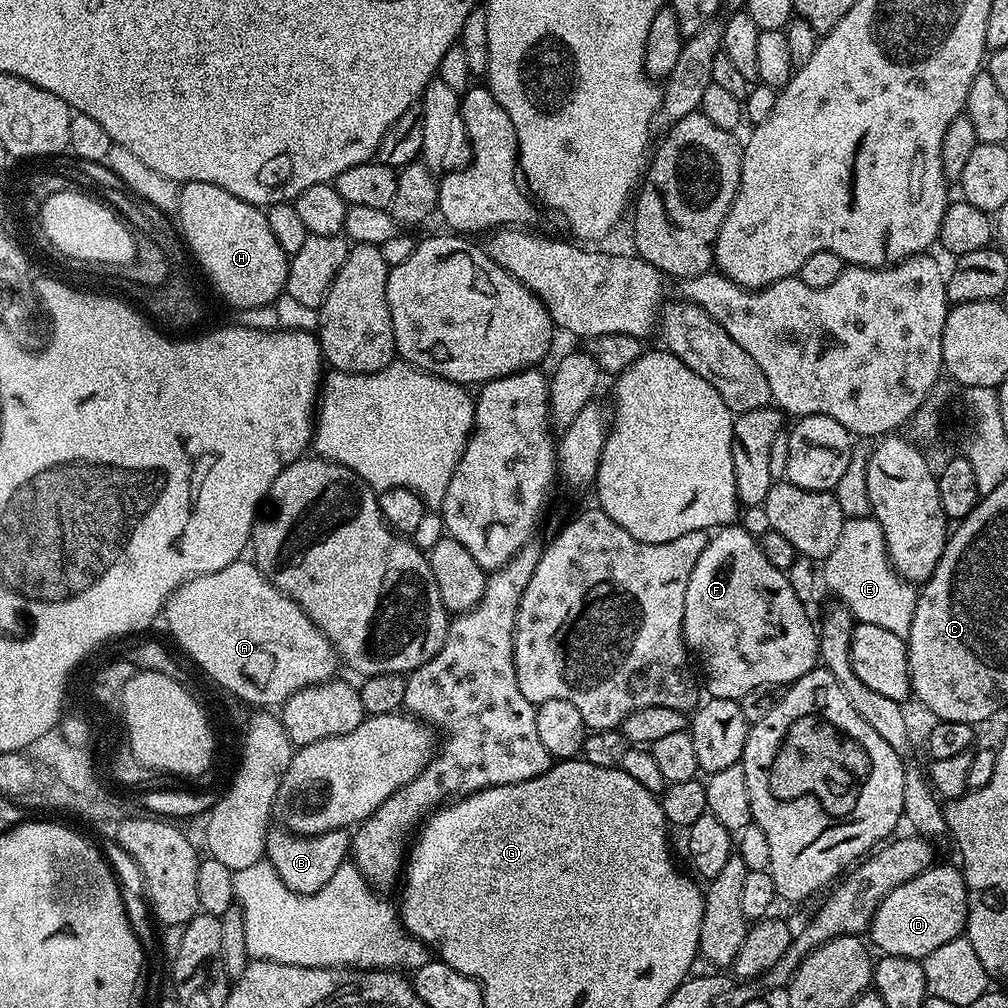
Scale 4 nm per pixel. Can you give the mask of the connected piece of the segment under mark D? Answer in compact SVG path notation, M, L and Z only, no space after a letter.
M955 863L940 864L928 868L922 874L902 882L876 907L870 925L870 944L885 956L905 956L923 961L938 946L961 939L968 923L968 891L964 873Z

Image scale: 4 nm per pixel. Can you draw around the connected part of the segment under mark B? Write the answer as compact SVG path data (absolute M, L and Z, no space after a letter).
M279 826L269 827L264 854L269 864L274 866L278 878L286 882L291 892L303 896L314 894L334 878L334 870L349 859L352 851L351 835L343 828L335 828L317 836L298 836Z

